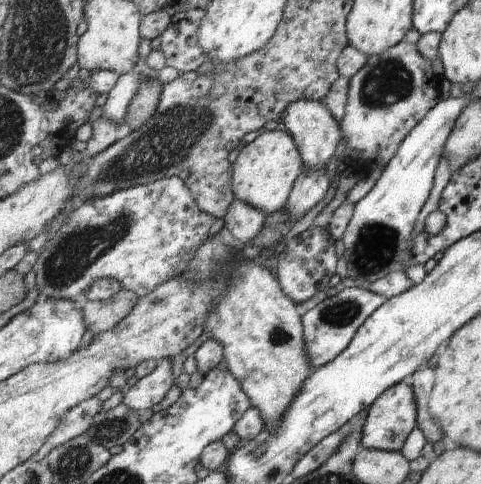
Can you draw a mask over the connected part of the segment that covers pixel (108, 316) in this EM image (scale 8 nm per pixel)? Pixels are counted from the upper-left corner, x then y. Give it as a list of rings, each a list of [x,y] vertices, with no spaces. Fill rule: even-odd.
[[[123,287],[109,300],[88,300],[82,308],[86,327],[93,332],[94,337],[106,330],[114,329],[131,314],[141,299],[135,291]]]

